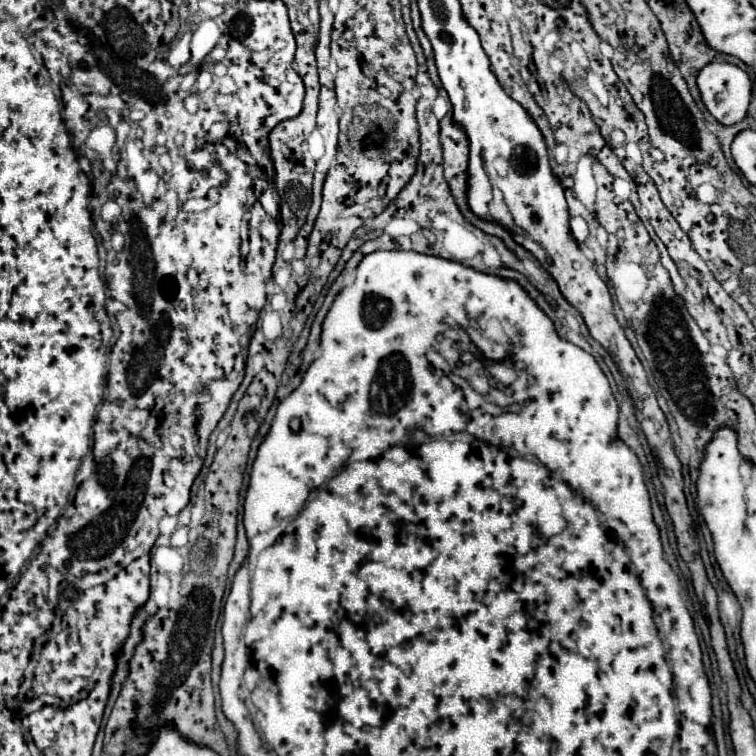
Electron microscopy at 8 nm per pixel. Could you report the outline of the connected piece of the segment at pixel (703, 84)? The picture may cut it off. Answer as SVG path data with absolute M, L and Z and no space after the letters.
M712 62L698 74L698 88L708 112L720 124L736 124L748 112L752 82L744 70L728 62Z

